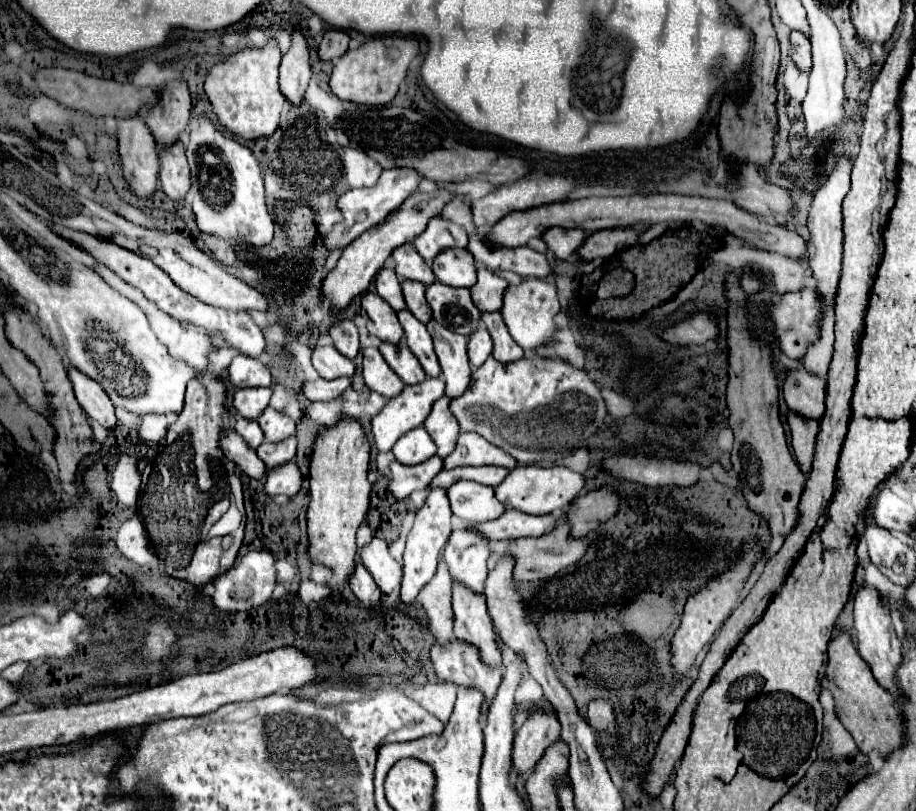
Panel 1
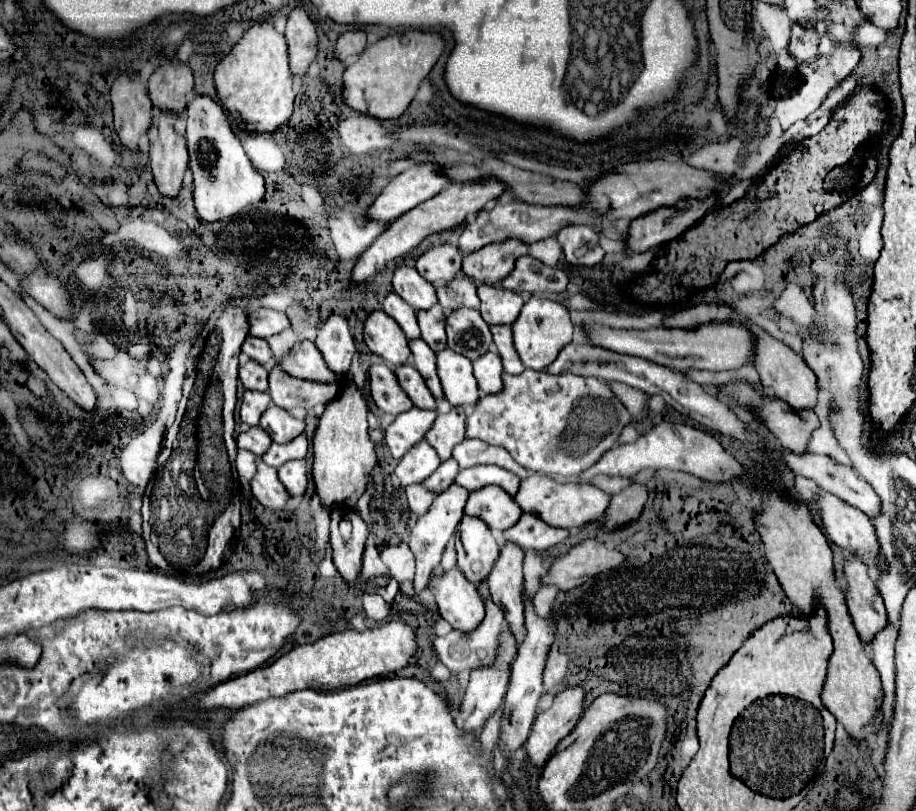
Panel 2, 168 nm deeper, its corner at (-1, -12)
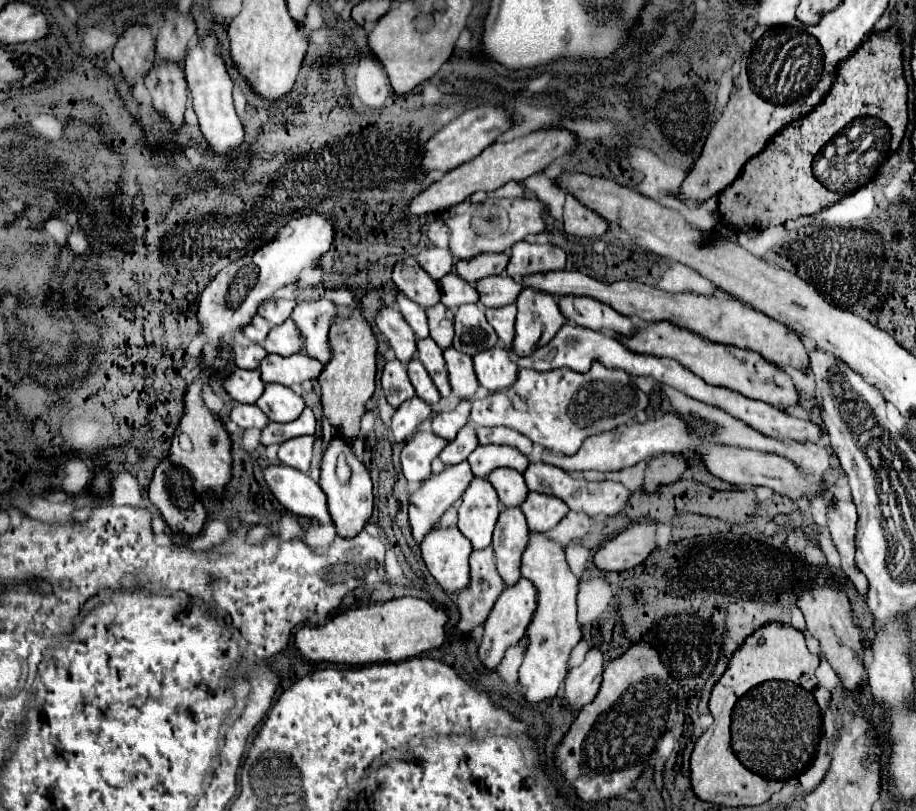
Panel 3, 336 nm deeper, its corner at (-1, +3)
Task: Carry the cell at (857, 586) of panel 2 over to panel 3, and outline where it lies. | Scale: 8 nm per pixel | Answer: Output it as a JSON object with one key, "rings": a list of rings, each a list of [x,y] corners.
{"rings":[[[841,502],[827,512],[827,528],[831,532],[833,544],[841,556],[841,568],[847,574],[847,578],[853,582],[857,592],[867,598],[869,584],[863,572],[855,566],[855,528],[857,528],[857,512],[853,502]]]}

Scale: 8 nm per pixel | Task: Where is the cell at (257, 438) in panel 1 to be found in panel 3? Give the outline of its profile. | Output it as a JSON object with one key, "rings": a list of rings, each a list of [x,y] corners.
{"rings":[[[235,404],[233,412],[231,412],[231,420],[241,428],[241,430],[247,430],[247,428],[265,428],[265,424],[269,422],[269,418],[253,404]]]}

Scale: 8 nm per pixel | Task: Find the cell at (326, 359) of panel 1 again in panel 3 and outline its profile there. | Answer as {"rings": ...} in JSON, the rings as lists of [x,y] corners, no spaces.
{"rings":[[[287,318],[283,324],[271,328],[263,346],[267,352],[291,356],[291,354],[295,354],[291,350],[303,352],[303,336],[299,336],[299,328],[295,328],[295,322],[291,318]]]}

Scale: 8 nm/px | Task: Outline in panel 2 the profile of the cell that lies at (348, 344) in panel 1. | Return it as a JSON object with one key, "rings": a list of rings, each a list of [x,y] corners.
{"rings":[[[329,315],[317,329],[315,347],[321,351],[325,365],[335,375],[345,375],[349,371],[355,345],[347,325],[347,319],[341,315]]]}

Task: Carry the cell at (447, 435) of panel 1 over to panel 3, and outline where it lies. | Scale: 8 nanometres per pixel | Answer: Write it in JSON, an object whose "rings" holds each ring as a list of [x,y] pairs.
{"rings":[[[461,400],[451,412],[439,412],[433,416],[433,432],[445,440],[453,440],[457,436],[457,432],[467,424],[469,420],[469,410],[471,410],[471,402],[469,400]]]}

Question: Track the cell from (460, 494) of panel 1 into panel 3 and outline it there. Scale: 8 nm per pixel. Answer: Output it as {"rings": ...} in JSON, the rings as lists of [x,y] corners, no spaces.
{"rings":[[[499,468],[499,470],[493,470],[487,480],[491,482],[491,486],[495,488],[497,496],[499,496],[499,502],[505,506],[505,508],[513,508],[513,506],[519,506],[529,490],[525,486],[525,480],[519,472],[511,470],[511,468]]]}

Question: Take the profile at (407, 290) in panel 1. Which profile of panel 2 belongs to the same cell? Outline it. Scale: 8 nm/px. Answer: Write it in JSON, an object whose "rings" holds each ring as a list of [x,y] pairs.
{"rings":[[[439,305],[431,307],[431,311],[419,311],[417,313],[419,327],[421,327],[421,339],[435,351],[443,351],[447,347],[447,335],[445,335],[445,315]]]}

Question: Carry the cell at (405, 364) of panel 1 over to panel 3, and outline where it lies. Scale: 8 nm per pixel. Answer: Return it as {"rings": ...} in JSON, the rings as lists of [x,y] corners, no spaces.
{"rings":[[[413,358],[413,360],[407,364],[407,372],[409,372],[409,380],[411,380],[413,388],[415,388],[415,394],[417,394],[419,398],[423,398],[427,404],[435,406],[435,404],[441,400],[441,396],[439,396],[437,386],[433,384],[431,376],[429,376],[427,370],[423,368],[421,360],[419,360],[419,358]]]}

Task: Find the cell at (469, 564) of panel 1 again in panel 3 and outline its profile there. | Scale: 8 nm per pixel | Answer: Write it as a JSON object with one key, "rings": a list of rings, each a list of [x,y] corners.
{"rings":[[[483,478],[473,480],[461,498],[457,524],[461,534],[471,542],[473,550],[483,550],[491,544],[497,516],[499,498],[493,486]]]}

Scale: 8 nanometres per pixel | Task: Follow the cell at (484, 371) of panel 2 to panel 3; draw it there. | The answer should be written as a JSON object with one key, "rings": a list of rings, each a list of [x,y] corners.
{"rings":[[[501,346],[487,348],[487,352],[475,354],[473,364],[479,384],[493,392],[509,388],[517,378],[517,364],[509,356],[509,352]]]}

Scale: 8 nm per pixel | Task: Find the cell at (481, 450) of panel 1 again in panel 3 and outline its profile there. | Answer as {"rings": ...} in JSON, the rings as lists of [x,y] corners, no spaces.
{"rings":[[[497,426],[497,428],[475,428],[475,434],[477,434],[477,440],[479,444],[507,444],[507,446],[513,446],[513,448],[519,448],[519,452],[523,452],[525,456],[529,456],[531,448],[533,448],[533,442],[525,436],[521,436],[519,432],[511,430],[511,428],[503,428],[503,426]]]}

